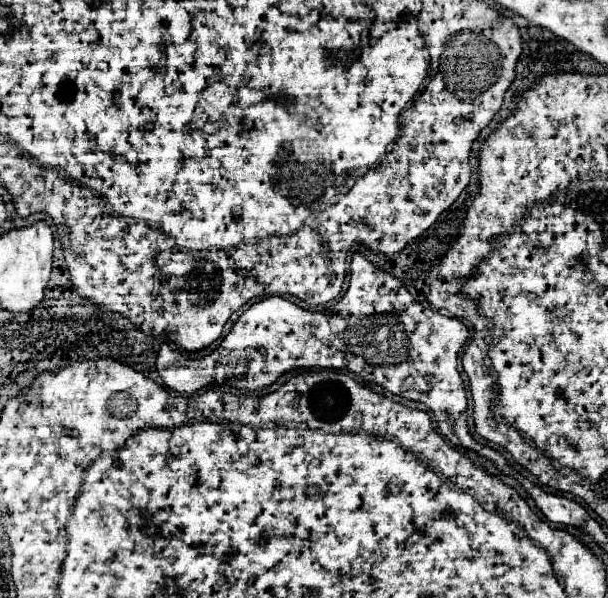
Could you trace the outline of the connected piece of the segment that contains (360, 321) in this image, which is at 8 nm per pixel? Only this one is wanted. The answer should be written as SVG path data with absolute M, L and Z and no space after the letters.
M361 253L353 257L350 268L349 289L335 305L333 315L313 313L287 299L269 297L251 305L231 327L221 347L205 359L195 361L161 345L157 371L163 385L185 395L215 383L259 391L289 371L347 369L403 399L425 403L447 441L475 451L501 471L501 453L473 441L467 427L465 385L457 371L459 351L469 339L467 327L459 319L417 303L399 279L379 271Z

